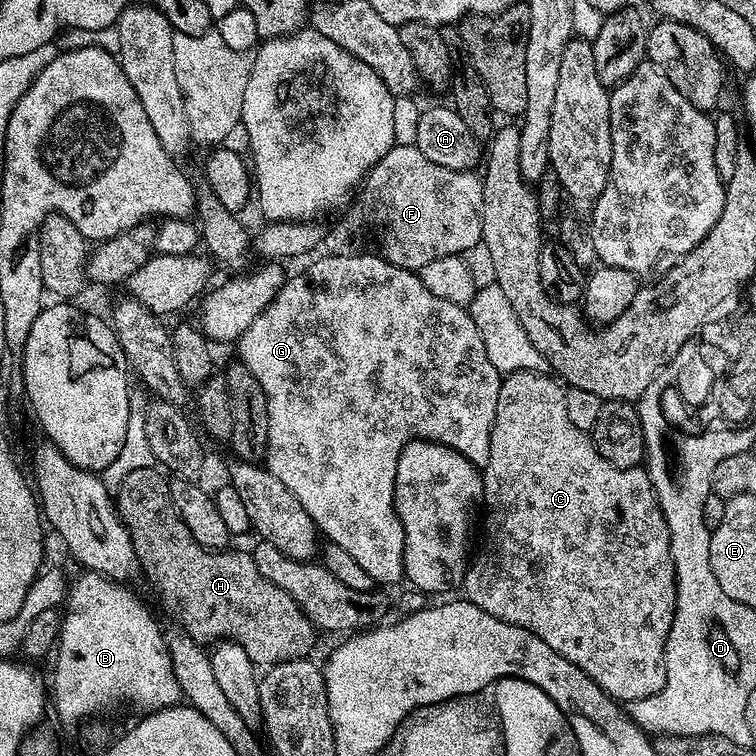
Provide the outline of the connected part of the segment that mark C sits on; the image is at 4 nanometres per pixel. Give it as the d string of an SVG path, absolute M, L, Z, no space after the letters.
M510 372L500 382L498 410L490 434L490 458L482 466L482 475L482 508L488 513L484 516L484 545L477 556L475 553L471 557L464 573L462 592L467 600L486 610L486 614L494 614L494 618L502 618L502 622L522 626L522 630L530 630L530 634L542 638L542 642L546 642L550 650L574 662L578 670L586 670L586 674L590 674L590 678L594 678L594 682L602 686L605 694L617 702L645 700L658 694L658 690L666 687L664 647L670 634L670 626L674 622L676 570L670 550L670 530L656 501L647 471L643 467L619 468L606 462L606 458L602 458L602 454L598 454L598 450L592 445L591 435L578 430L578 426L570 422L570 414L566 414L564 388L551 375L543 372Z

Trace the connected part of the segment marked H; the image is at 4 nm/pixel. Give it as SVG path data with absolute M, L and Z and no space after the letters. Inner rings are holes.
M153 466L126 474L120 487L115 489L114 499L120 520L130 534L130 542L134 542L134 554L140 563L140 572L148 579L149 586L156 591L165 614L180 627L177 629L205 646L221 640L238 642L257 666L271 666L282 660L307 657L311 653L308 651L316 644L318 629L296 605L294 598L290 598L286 590L274 586L274 582L258 574L258 566L254 566L251 551L213 550L194 542L194 534L186 530L186 522L182 522L172 505L171 494L169 477L159 467Z

